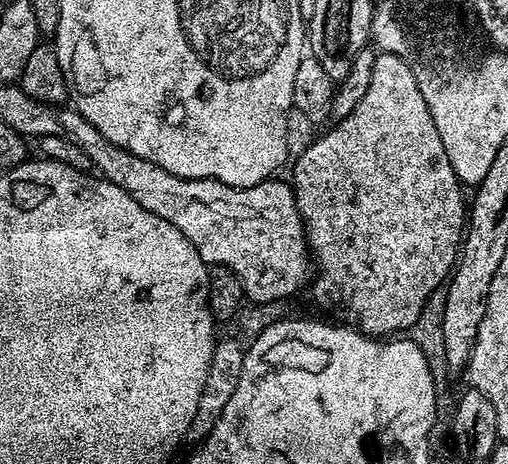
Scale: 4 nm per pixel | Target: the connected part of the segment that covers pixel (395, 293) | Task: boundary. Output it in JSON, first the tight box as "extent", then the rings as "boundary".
{"extent":[289,54,465,337],"boundary":[[[376,54],[373,61],[373,78],[369,80],[369,90],[365,98],[353,113],[334,124],[332,131],[315,137],[307,147],[298,152],[295,168],[291,171],[289,182],[295,192],[297,209],[303,222],[303,232],[307,235],[307,246],[310,258],[320,267],[319,276],[310,284],[311,295],[325,310],[335,310],[344,324],[350,325],[364,335],[372,337],[391,337],[403,333],[414,325],[421,317],[422,309],[428,299],[444,286],[445,280],[452,274],[461,250],[461,240],[465,234],[465,199],[459,178],[453,173],[453,165],[449,165],[449,157],[445,153],[445,145],[441,145],[441,136],[437,134],[437,125],[433,125],[433,117],[429,113],[429,105],[425,105],[425,97],[421,97],[421,89],[415,80],[413,67],[401,55]]]}

